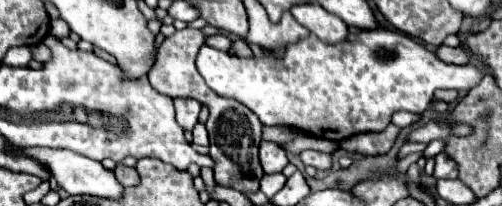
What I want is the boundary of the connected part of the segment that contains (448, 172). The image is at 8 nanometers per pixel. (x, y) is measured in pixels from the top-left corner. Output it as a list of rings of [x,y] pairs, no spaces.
[[[444,152],[438,154],[436,156],[434,176],[436,178],[452,178],[452,180],[456,180],[458,178],[458,166],[456,166],[456,162],[448,154],[444,154]]]

